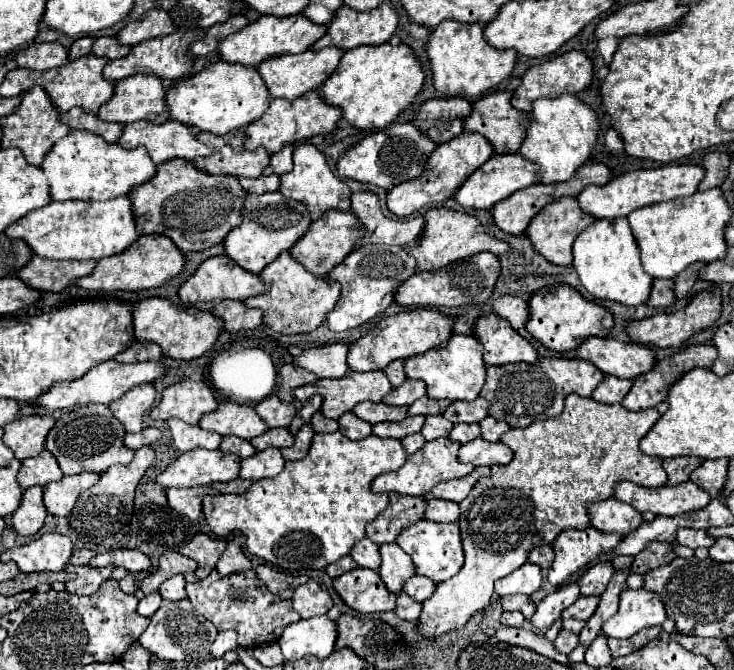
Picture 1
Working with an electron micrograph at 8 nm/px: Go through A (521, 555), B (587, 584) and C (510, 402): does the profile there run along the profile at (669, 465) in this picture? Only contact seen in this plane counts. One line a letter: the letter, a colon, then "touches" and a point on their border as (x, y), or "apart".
A: touches (664, 471)
B: apart
C: apart

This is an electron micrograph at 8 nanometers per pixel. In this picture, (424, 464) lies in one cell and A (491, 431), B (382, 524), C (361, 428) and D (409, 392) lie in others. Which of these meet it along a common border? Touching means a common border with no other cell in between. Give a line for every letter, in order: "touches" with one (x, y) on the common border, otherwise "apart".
A: apart
B: touches (406, 494)
C: apart
D: apart

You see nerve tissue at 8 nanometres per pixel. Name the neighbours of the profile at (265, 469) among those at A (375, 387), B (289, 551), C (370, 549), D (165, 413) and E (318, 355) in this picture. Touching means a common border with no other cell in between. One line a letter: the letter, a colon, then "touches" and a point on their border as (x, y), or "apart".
A: apart
B: touches (271, 476)
C: apart
D: apart
E: apart

